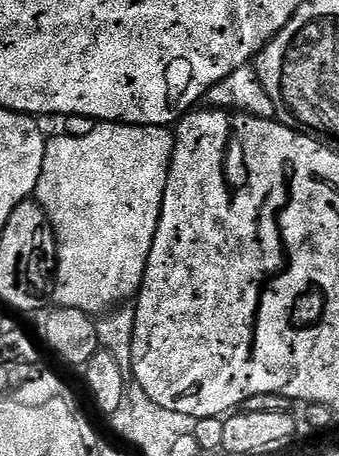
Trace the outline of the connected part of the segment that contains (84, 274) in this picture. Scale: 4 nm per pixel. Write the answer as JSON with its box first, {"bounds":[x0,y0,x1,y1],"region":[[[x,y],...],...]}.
{"bounds":[34,121,176,315],"region":[[[101,121],[90,135],[59,136],[47,138],[41,178],[34,194],[35,200],[46,211],[56,236],[54,301],[61,309],[103,315],[139,294],[146,263],[150,259],[150,247],[158,231],[176,135],[163,125]]]}

